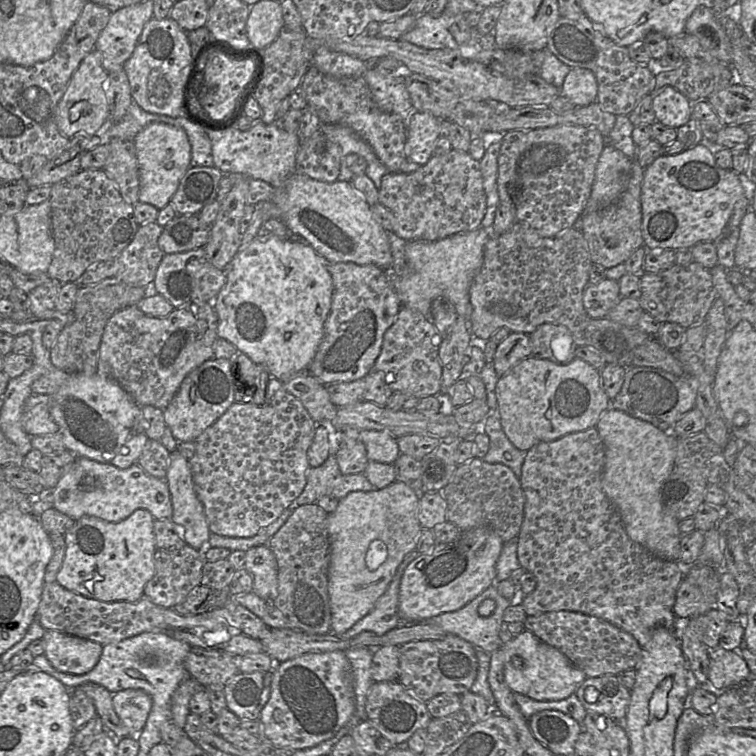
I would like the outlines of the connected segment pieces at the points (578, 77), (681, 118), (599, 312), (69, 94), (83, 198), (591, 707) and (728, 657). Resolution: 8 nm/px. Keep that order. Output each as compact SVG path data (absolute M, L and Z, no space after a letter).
M571 68L560 88L560 95L566 97L575 107L584 107L597 102L597 91L597 80L592 71L585 68Z
M665 86L652 99L656 121L678 129L692 119L689 100L672 86Z
M604 278L597 284L588 284L583 292L583 305L592 318L605 318L620 300L619 283Z
M94 49L82 60L58 103L57 126L64 136L70 139L77 135L100 135L108 121L107 80L108 72L102 66L101 53Z
M102 169L81 170L53 184L49 200L55 249L46 273L61 285L75 283L89 267L115 259L130 244L140 226L133 205L124 200Z
M616 675L587 677L575 695L587 712L604 715L614 722L626 717L630 690Z
M717 646L717 650L710 652L708 680L718 689L729 689L746 681L752 676L740 651L725 650Z

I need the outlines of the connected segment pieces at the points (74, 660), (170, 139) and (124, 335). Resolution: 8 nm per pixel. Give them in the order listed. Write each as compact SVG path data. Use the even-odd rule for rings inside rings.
M46 630L43 635L44 655L58 671L85 674L98 663L103 645L88 639Z
M154 122L134 138L139 170L138 201L161 210L169 204L181 178L191 167L191 145L186 132L179 126Z
M214 301L212 304L205 303L192 303L188 307L181 307L174 309L169 315L163 318L155 318L146 315L139 310L137 305L132 305L117 311L106 323L100 348L99 348L99 358L97 364L97 374L112 379L117 382L140 406L154 406L156 408L164 409L170 403L176 392L178 391L184 378L195 368L199 367L205 361L214 358L213 345L217 340L217 327L218 327L218 317L214 309Z

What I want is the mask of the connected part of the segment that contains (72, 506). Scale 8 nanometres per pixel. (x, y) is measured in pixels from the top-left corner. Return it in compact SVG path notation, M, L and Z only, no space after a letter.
M77 457L52 490L52 506L76 521L84 516L92 516L109 522L120 522L138 509L148 510L155 520L171 519L173 515L166 479L149 475L138 463L119 469L85 457Z

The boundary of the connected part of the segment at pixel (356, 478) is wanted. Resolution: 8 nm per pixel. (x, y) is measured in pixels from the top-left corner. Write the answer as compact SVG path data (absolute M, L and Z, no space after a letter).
M330 455L322 465L307 469L306 485L290 506L300 507L316 503L323 496L340 500L353 491L373 490L375 487L364 473L343 475L339 470L336 455Z

